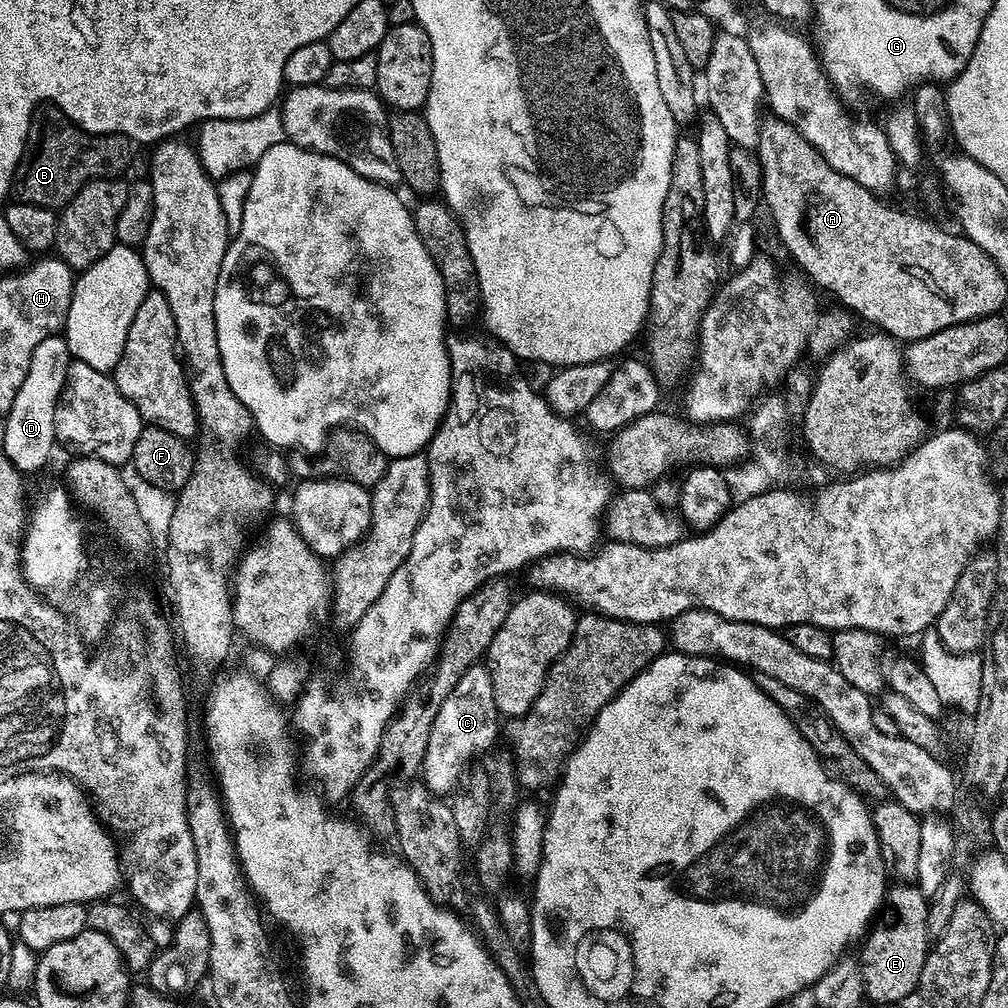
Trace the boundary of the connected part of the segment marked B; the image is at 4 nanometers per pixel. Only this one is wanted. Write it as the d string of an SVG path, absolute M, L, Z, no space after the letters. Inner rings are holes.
M40 106L33 111L32 124L26 129L24 141L24 156L16 166L14 177L14 196L19 203L41 204L43 207L59 209L68 204L92 180L110 180L125 175L128 163L132 160L133 141L127 136L116 132L89 132L80 127L77 121L60 106Z

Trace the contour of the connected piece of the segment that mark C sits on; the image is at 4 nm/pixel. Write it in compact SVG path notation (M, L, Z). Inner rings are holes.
M483 663L475 664L458 678L458 686L450 690L446 702L442 702L438 710L438 718L434 718L422 769L422 782L428 791L433 794L455 793L462 777L469 771L468 763L475 756L491 750L496 740L496 731L500 728L499 722L494 686L490 682L488 669Z

